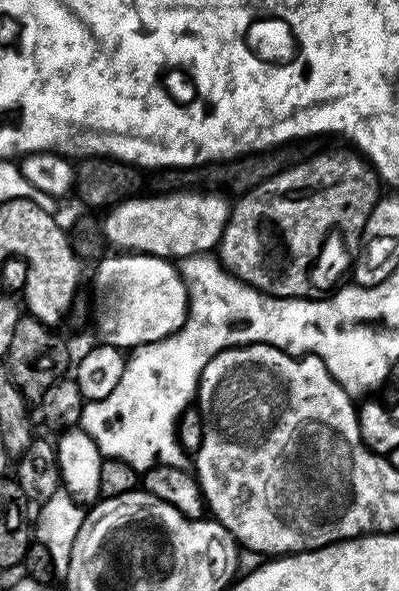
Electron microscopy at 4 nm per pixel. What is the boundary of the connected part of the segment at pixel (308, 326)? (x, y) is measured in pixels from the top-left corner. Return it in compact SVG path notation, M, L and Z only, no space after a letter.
M213 254L187 257L180 261L179 271L189 286L189 319L185 327L162 344L136 349L128 357L123 378L111 396L105 401L86 403L81 415L80 427L98 444L105 458L125 463L141 474L158 465L190 467L190 457L189 460L185 457L177 441L177 423L189 403L198 399L201 375L218 354L251 344L266 344L298 358L315 356L330 372L337 368L337 352L345 352L345 348L333 348L333 340L341 340L341 336L333 336L337 332L333 328L337 324L337 312L333 308L345 308L345 312L357 308L357 316L345 316L341 312L341 324L345 320L357 320L357 332L365 332L365 320L371 320L369 288L342 287L331 298L319 300L277 300L256 292L226 272Z

